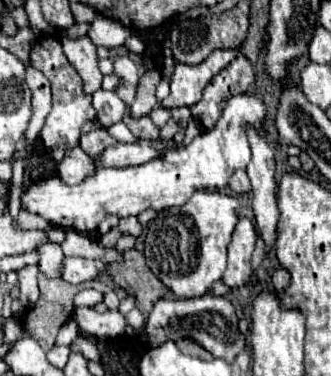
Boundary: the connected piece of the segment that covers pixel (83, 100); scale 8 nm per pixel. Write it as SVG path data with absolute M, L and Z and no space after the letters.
M39 36L31 48L31 64L45 74L45 78L51 82L53 92L53 108L45 120L45 126L41 130L41 142L51 154L55 162L61 162L63 154L71 146L79 146L79 136L83 124L95 120L95 108L91 104L91 96L83 92L83 80L79 78L77 70L67 62L67 56L61 50L61 42L55 40L55 36Z

